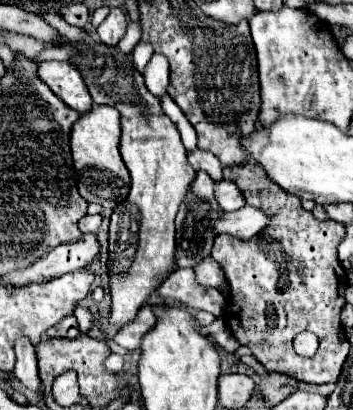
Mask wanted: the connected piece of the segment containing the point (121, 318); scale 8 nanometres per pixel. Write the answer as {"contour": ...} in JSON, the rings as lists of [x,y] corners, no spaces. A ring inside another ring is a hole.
{"contour":[[[86,36],[84,42],[72,42],[66,38],[62,38],[62,42],[54,42],[54,46],[66,44],[72,44],[76,48],[76,56],[70,58],[70,64],[80,70],[94,104],[104,104],[104,98],[112,98],[110,104],[114,104],[114,108],[120,112],[120,154],[132,174],[128,200],[114,210],[110,220],[110,324],[112,328],[120,330],[124,324],[134,320],[150,294],[176,268],[174,218],[188,186],[196,178],[196,170],[188,164],[186,148],[182,146],[176,126],[162,112],[160,98],[146,90],[144,78],[134,68],[128,54],[96,42],[92,36]]]}

